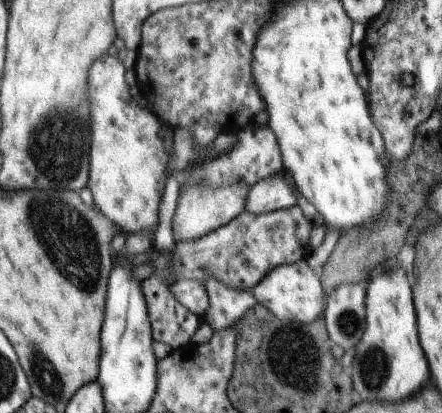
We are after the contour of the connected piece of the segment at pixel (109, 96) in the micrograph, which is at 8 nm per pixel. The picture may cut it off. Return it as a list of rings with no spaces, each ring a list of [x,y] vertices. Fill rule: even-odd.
[[[110,52],[102,59],[96,59],[93,65],[90,67],[89,72],[89,106],[91,114],[91,151],[89,154],[89,177],[87,180],[87,187],[92,192],[93,204],[112,224],[115,224],[124,233],[124,236],[137,235],[138,233],[144,233],[145,231],[154,231],[158,224],[158,205],[162,200],[162,194],[164,192],[164,186],[166,184],[166,168],[168,168],[169,156],[165,150],[165,144],[163,138],[160,138],[160,132],[163,130],[164,125],[159,120],[156,114],[152,113],[151,110],[142,110],[138,106],[137,102],[132,99],[129,93],[129,86],[126,84],[124,74],[124,63],[119,59],[116,52]]]

